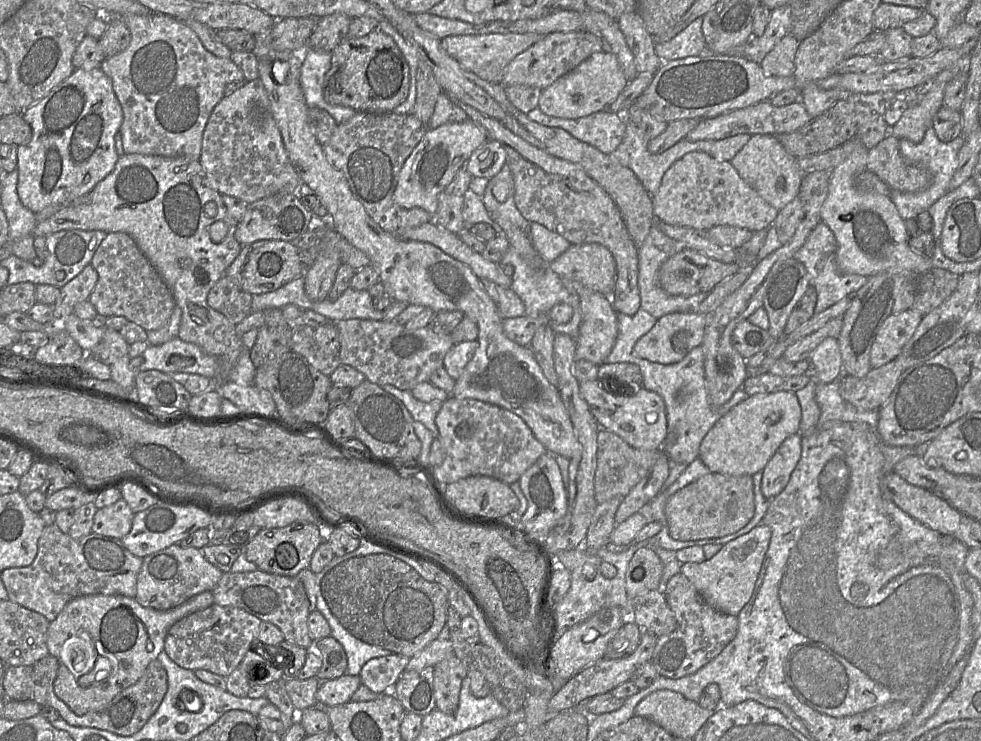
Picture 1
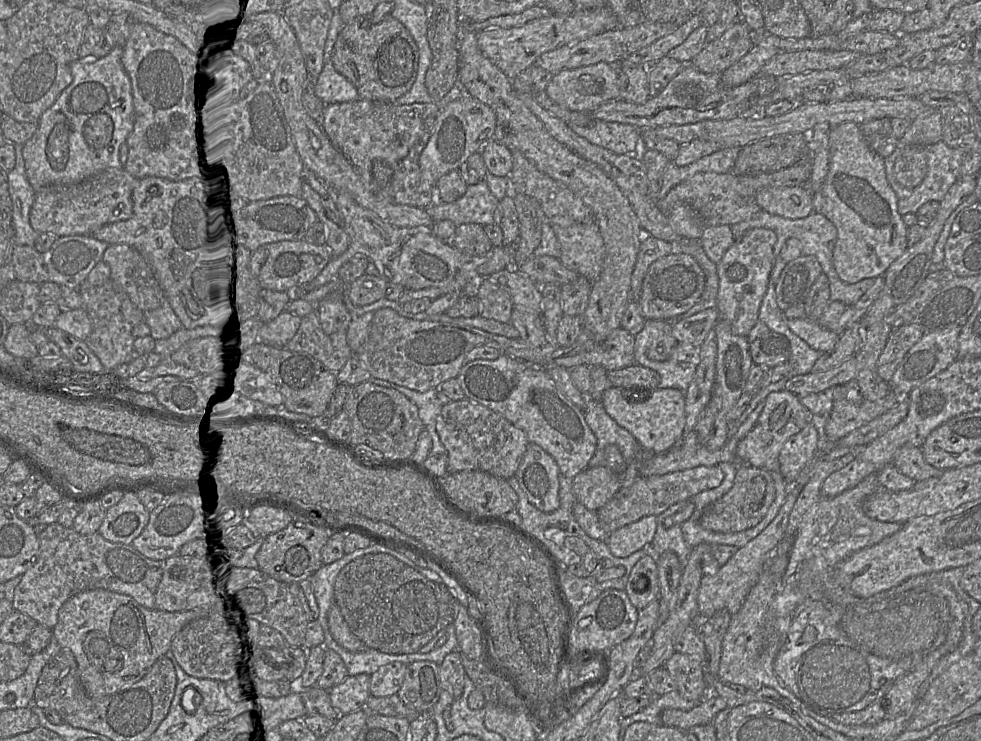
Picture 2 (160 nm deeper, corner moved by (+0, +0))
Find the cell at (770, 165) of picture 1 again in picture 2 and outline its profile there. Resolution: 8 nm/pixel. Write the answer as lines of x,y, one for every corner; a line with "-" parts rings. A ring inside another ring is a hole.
807,185
764,188
756,194
756,202
768,213
788,219
801,219
814,212
812,193

